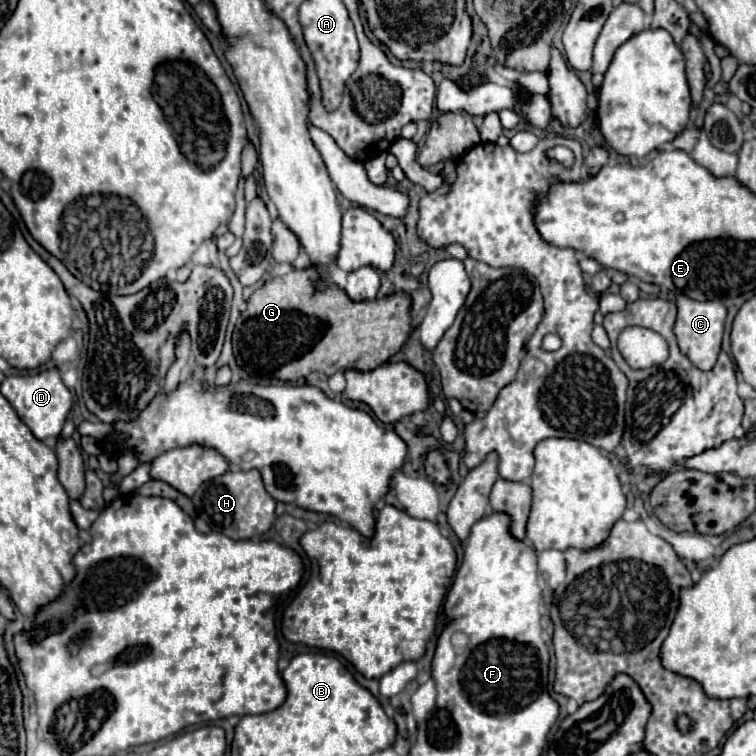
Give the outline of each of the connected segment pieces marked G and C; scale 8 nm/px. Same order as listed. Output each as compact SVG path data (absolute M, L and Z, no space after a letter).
M292 269L290 273L266 281L260 289L248 299L246 311L240 313L232 337L232 349L236 363L258 383L278 381L298 381L308 373L334 375L338 371L372 371L378 365L386 363L408 339L410 331L410 297L408 295L390 295L384 299L374 299L366 303L354 303L348 295L334 287L316 287L316 271L312 269Z
M686 295L678 297L678 319L676 319L676 339L680 353L686 355L698 369L710 371L716 363L716 357L720 353L722 335L724 335L724 321L726 321L726 307L720 301L694 301Z

